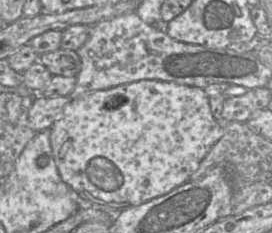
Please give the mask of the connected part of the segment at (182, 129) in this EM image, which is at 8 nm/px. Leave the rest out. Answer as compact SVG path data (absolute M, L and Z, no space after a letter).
M140 80L71 99L51 126L50 142L61 179L79 197L123 210L167 194L187 182L223 133L222 125L212 115L204 89L161 80Z

